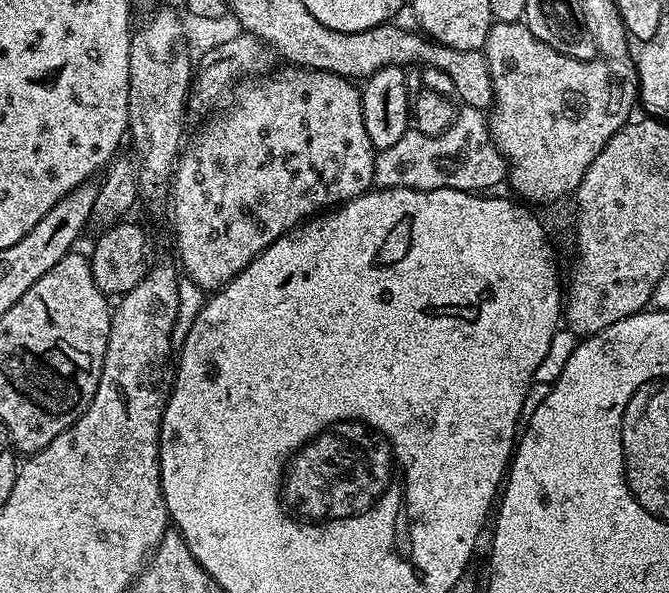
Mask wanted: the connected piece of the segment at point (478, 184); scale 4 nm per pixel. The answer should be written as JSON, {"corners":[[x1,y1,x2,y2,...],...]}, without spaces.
{"corners":[[463,105,454,122,442,134,428,136,410,128,392,147,379,149,373,183,379,188,460,189,481,193,495,188,507,177,507,164,489,134,485,111]]}

